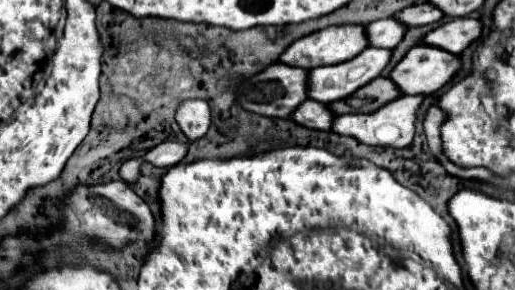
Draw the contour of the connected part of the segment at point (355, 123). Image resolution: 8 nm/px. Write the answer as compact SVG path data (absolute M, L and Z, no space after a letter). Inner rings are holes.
M402 95L396 101L386 103L374 113L362 115L362 113L352 113L352 115L338 115L334 119L332 131L340 135L352 135L358 141L366 145L384 145L384 147L408 147L414 139L416 133L416 119L418 119L418 109L422 105L424 97L422 95Z

